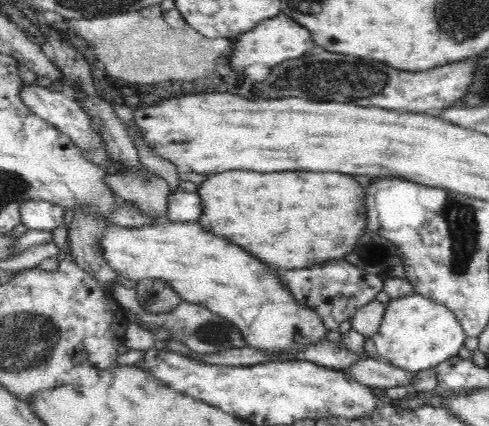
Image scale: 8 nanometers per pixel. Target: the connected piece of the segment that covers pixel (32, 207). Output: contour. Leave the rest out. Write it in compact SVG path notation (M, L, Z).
M46 201L24 202L20 206L22 225L30 230L54 230L64 224L65 211L62 206Z

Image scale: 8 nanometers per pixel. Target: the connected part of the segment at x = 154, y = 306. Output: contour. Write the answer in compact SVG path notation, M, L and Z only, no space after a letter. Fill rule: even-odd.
M157 278L138 281L135 289L140 306L150 313L161 314L172 311L182 301L172 286Z

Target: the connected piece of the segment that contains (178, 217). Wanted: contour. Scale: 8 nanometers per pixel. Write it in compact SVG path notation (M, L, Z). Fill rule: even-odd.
M182 189L168 196L168 213L166 219L171 222L197 223L204 212L198 192L184 192Z

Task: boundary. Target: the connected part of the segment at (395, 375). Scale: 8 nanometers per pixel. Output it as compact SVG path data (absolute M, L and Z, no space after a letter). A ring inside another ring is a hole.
M362 357L353 365L346 367L343 372L350 374L364 386L378 388L394 388L394 386L407 386L412 382L415 373L395 367L386 361L378 358Z

